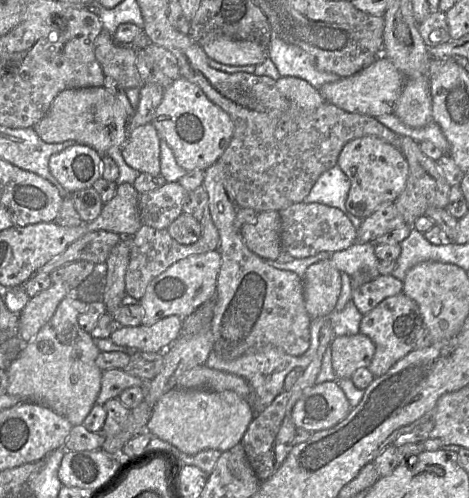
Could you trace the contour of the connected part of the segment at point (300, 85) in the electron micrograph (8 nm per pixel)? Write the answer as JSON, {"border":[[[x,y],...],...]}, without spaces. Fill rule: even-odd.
{"border":[[[281,76],[275,82],[279,92],[298,108],[314,110],[325,102],[319,90],[301,78]]]}

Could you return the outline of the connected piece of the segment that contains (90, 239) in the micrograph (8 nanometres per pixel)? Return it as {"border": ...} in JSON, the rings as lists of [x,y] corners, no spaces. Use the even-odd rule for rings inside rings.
{"border":[[[99,230],[87,233],[70,244],[36,273],[49,275],[55,269],[76,261],[89,261],[96,265],[103,265],[121,238],[119,234],[111,231]]]}

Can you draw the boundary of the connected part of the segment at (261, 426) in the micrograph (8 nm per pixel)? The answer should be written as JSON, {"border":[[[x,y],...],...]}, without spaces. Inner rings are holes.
{"border":[[[327,320],[322,326],[319,335],[319,348],[317,354],[290,390],[283,390],[261,412],[255,416],[248,426],[241,444],[246,457],[257,478],[262,482],[269,479],[282,465],[294,447],[293,438],[296,426],[292,420],[292,410],[303,393],[315,385],[315,380],[321,368],[321,360],[325,350],[330,346],[335,335],[331,323]]]}

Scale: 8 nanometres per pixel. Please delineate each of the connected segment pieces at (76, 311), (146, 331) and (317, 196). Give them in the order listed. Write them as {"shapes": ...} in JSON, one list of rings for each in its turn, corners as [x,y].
{"shapes":[[[[71,292],[58,305],[52,318],[6,368],[8,375],[7,394],[48,407],[69,420],[73,426],[83,423],[96,404],[96,399],[101,390],[103,371],[96,365],[96,358],[101,351],[95,345],[91,335],[84,331],[78,323],[78,317],[87,308],[88,303],[81,301],[75,296],[75,293]]],[[[168,316],[151,326],[121,326],[112,332],[110,339],[118,346],[140,352],[164,352],[182,334],[182,323],[179,316]]],[[[336,165],[325,171],[316,181],[305,203],[321,203],[350,213],[345,205],[350,189],[350,181],[341,168]]]]}

